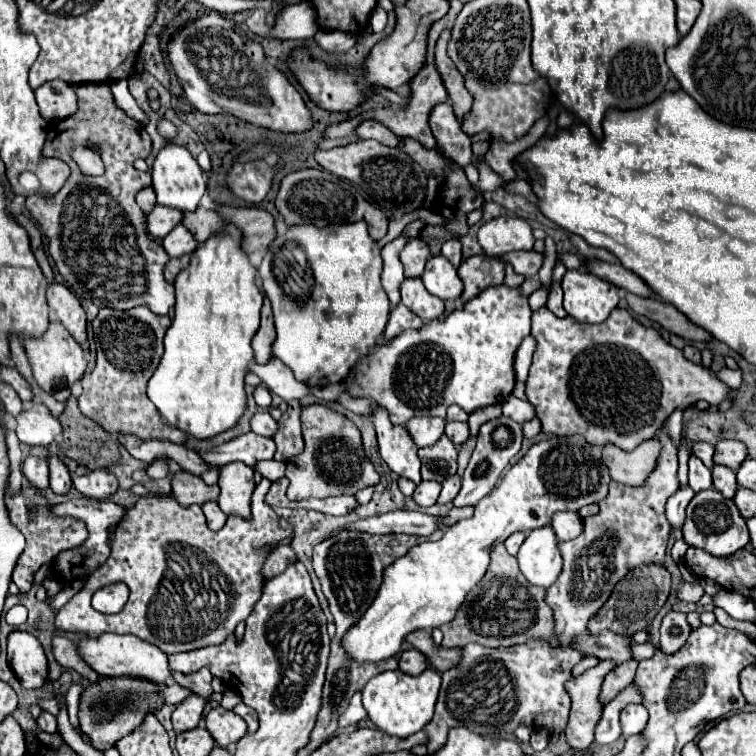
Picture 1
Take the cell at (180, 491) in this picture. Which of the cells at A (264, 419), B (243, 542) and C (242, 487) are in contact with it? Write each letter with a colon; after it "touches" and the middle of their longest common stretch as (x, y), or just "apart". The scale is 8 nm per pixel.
A: apart
B: touches (182, 504)
C: touches (219, 491)

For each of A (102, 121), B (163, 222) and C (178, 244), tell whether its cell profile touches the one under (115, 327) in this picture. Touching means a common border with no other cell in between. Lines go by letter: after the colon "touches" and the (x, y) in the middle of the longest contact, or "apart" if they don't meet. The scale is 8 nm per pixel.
A: touches (134, 307)
B: apart
C: apart

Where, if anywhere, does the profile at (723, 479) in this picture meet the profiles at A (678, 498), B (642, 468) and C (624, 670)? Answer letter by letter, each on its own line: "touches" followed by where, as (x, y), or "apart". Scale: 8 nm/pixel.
A: apart
B: apart
C: apart

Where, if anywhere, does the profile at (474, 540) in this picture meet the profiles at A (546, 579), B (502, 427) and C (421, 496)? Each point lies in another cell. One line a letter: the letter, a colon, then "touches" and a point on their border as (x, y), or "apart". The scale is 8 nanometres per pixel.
A: touches (538, 528)
B: touches (495, 486)
C: apart

